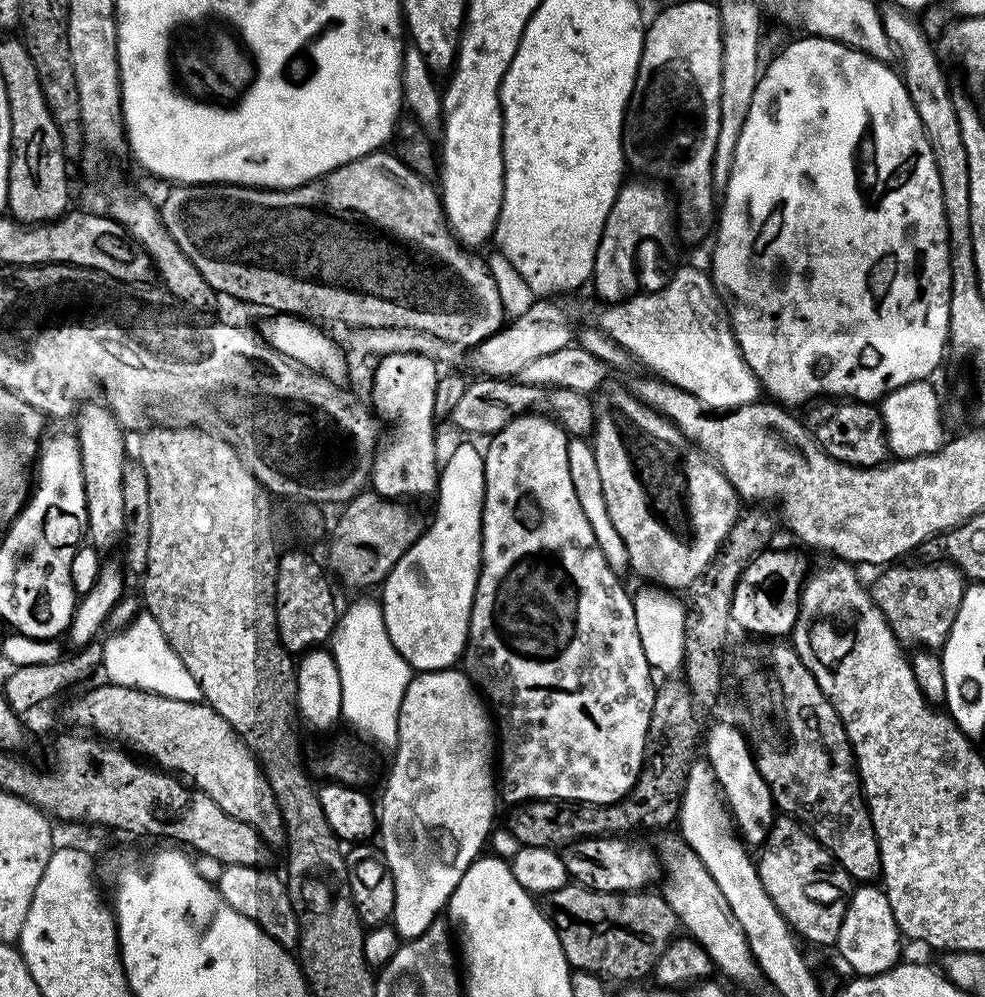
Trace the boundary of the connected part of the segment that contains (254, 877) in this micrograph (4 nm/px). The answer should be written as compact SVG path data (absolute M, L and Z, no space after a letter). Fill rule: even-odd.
M227 865L218 879L218 887L222 898L238 914L250 918L267 936L273 936L280 941L281 946L292 950L297 947L300 938L300 920L296 916L296 904L288 894L288 884L281 881L272 872L264 872L263 867L251 868L250 866Z

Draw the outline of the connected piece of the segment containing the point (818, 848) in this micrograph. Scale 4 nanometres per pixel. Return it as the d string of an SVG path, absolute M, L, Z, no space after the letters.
M788 814L775 817L759 852L758 867L762 886L766 886L766 894L770 894L789 927L801 939L804 937L812 944L835 945L849 906L847 899L836 899L844 895L847 897L854 888L854 881L846 869L834 866L831 852L802 827L799 819Z

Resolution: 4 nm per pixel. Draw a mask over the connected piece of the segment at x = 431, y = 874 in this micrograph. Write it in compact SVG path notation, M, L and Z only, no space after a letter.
M453 666L440 668L437 672L421 672L413 675L412 681L406 686L406 694L402 698L402 706L398 710L398 730L394 745L396 757L392 760L392 773L389 774L388 781L384 784L384 793L380 796L380 802L378 800L378 839L381 840L379 843L382 845L383 861L387 864L394 881L394 906L390 920L401 941L418 938L431 924L437 923L439 916L436 915L447 909L448 899L454 894L462 874L466 874L468 867L485 851L484 843L488 840L488 831L491 830L492 819L496 816L498 780L494 775L494 720L482 696L482 701L480 701L480 696L476 693L471 678L466 673L459 672L458 669L459 667Z

